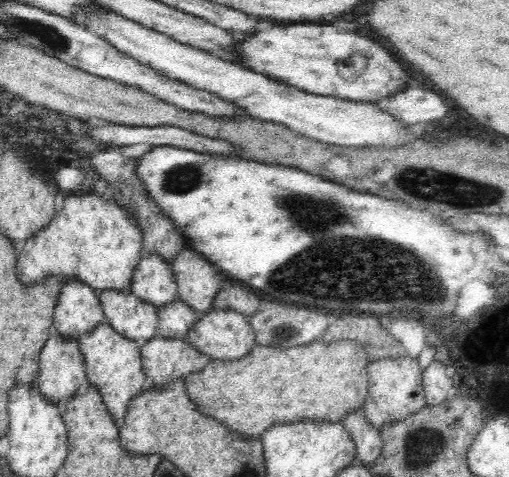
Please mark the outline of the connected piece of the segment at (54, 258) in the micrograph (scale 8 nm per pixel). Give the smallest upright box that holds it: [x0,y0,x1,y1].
[16,194,144,294]

